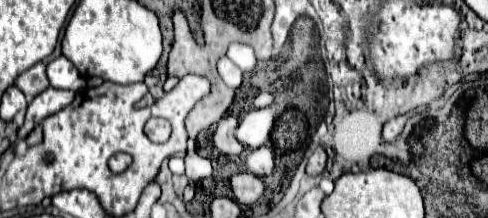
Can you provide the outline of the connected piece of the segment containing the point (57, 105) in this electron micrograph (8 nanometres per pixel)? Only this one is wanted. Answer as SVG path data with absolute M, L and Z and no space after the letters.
M47 88L41 94L35 96L35 100L29 104L27 114L25 114L25 124L19 128L17 136L19 140L25 140L25 136L37 126L41 124L47 116L63 110L65 106L69 106L73 102L73 92L69 90L57 90L57 88Z

